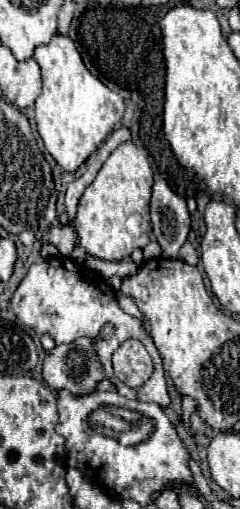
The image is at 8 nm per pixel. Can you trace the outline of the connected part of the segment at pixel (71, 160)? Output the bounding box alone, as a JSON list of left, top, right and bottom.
[33,33,123,171]

